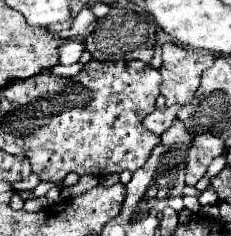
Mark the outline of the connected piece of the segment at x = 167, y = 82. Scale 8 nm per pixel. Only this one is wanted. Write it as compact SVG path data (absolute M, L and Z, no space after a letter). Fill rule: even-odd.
M173 42L163 44L163 76L161 94L167 98L167 106L189 104L199 88L199 78L205 68L213 64L211 52L181 48Z

